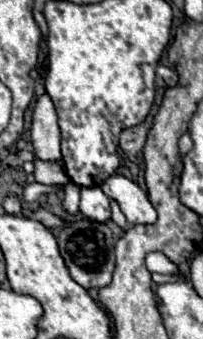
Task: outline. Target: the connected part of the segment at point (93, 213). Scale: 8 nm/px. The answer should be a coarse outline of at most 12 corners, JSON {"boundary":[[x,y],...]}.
{"boundary":[[81,187],[79,211],[91,221],[111,219],[101,187]]}

